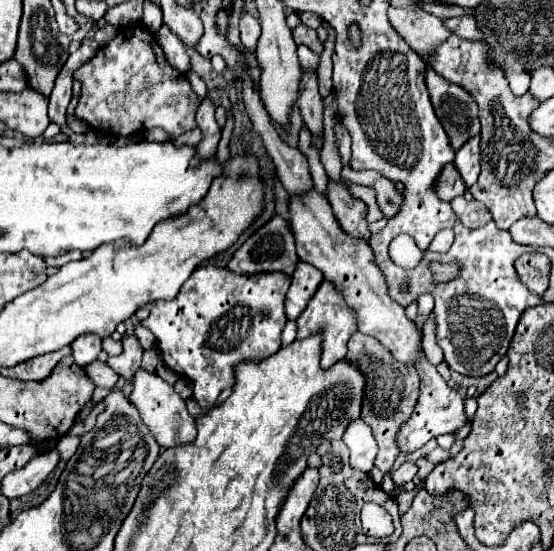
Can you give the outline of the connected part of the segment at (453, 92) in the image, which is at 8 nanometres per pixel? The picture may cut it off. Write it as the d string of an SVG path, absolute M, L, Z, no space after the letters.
M426 70L424 82L434 112L442 122L454 150L458 150L468 138L480 134L476 102L464 88L444 80L434 70Z

